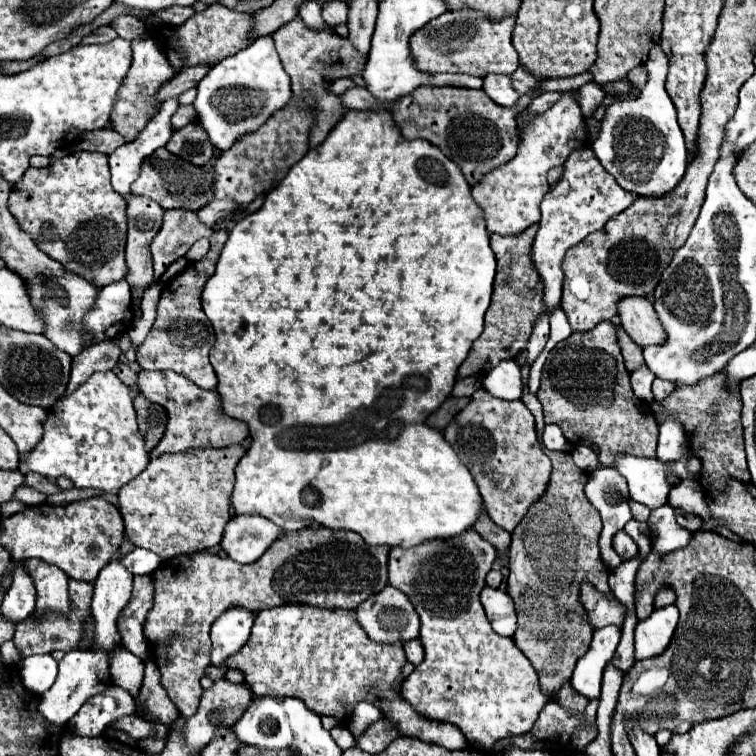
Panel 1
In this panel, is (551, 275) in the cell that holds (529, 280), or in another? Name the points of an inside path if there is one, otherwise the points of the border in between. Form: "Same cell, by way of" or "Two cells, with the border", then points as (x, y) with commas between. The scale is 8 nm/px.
Two cells, with the border (524, 352), (530, 340), (535, 322), (547, 311), (546, 304), (544, 303), (544, 284), (532, 259), (532, 245), (539, 229), (539, 224)

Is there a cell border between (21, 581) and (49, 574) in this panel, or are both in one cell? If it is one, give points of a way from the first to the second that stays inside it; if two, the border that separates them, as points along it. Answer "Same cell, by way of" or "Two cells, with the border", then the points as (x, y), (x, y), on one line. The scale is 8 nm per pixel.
Two cells, with the border (25, 560), (25, 568), (28, 570), (28, 573), (32, 576), (32, 579), (34, 580), (34, 585), (37, 589), (36, 608), (34, 609), (33, 614)

